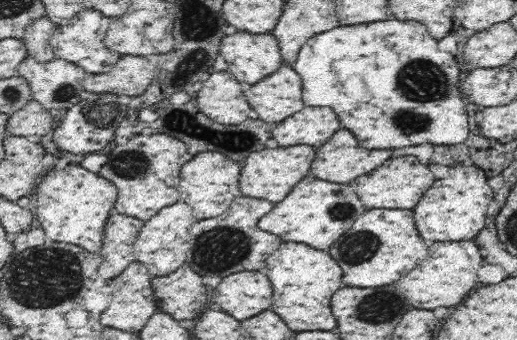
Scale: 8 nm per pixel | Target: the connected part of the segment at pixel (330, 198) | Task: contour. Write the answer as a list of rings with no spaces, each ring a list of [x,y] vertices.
[[[303,178],[283,202],[279,202],[267,216],[259,220],[259,228],[283,238],[285,242],[302,242],[317,250],[328,251],[331,244],[353,226],[355,218],[363,210],[365,208],[351,186]]]

